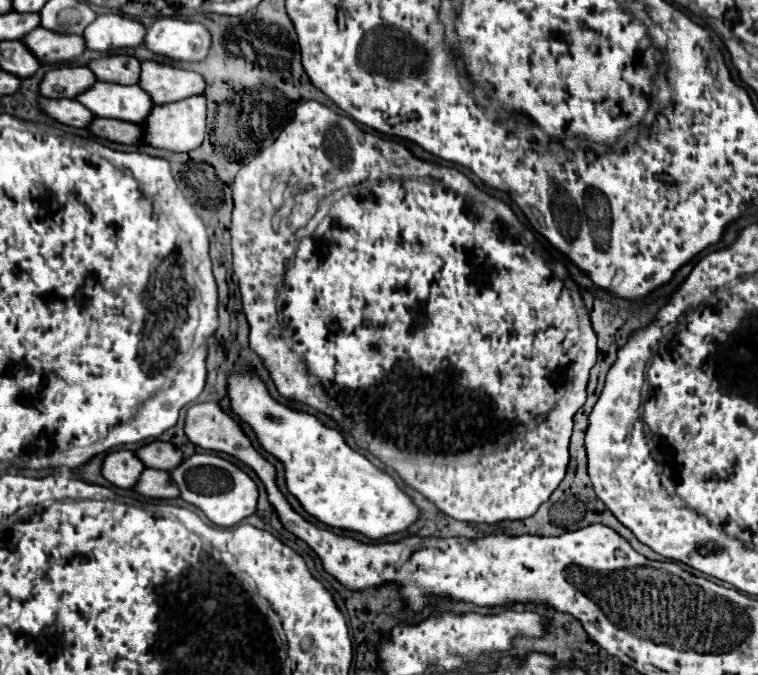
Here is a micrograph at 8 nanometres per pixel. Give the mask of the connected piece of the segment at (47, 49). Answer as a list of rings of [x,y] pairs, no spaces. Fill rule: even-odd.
[[[42,27],[32,29],[20,39],[26,49],[42,63],[66,63],[84,53],[84,41],[78,35],[52,35],[52,31],[44,31]]]

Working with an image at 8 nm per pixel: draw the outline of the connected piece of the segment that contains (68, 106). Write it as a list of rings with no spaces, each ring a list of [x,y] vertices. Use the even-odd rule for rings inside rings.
[[[38,99],[38,107],[44,115],[52,117],[58,123],[70,125],[70,127],[86,127],[94,117],[90,111],[86,111],[84,105],[78,105],[74,99]]]

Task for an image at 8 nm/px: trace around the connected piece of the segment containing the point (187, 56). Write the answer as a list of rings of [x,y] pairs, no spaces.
[[[156,19],[144,35],[148,51],[172,61],[200,61],[208,55],[210,43],[206,27],[180,19]]]

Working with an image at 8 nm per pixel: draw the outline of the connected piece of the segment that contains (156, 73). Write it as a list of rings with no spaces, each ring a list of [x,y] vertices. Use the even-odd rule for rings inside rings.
[[[154,61],[142,63],[138,85],[150,95],[154,105],[166,105],[204,93],[204,79],[200,79],[200,75]]]

